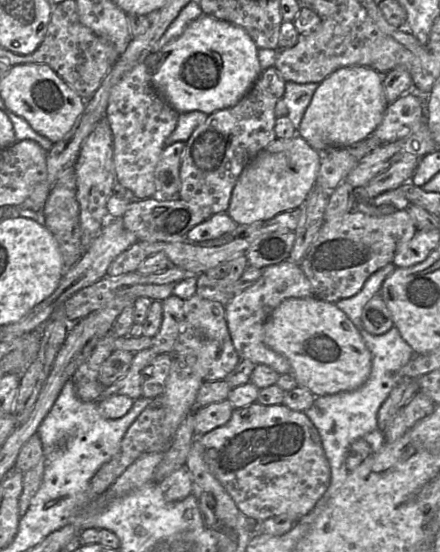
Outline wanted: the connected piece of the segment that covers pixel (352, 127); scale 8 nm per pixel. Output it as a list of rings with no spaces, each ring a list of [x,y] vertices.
[[[359,65],[347,66],[334,71],[319,83],[296,134],[299,134],[317,151],[346,148],[372,135],[389,106],[384,95],[382,76],[371,68]]]

